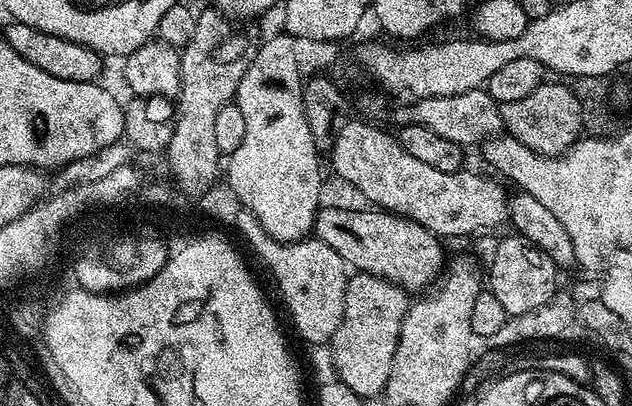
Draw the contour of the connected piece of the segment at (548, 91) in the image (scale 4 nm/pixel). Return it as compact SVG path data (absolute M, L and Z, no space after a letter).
M545 81L541 87L534 89L534 93L530 93L530 97L503 104L500 115L504 118L507 134L542 155L563 155L570 148L570 141L578 141L582 135L583 113L578 97L560 81Z

